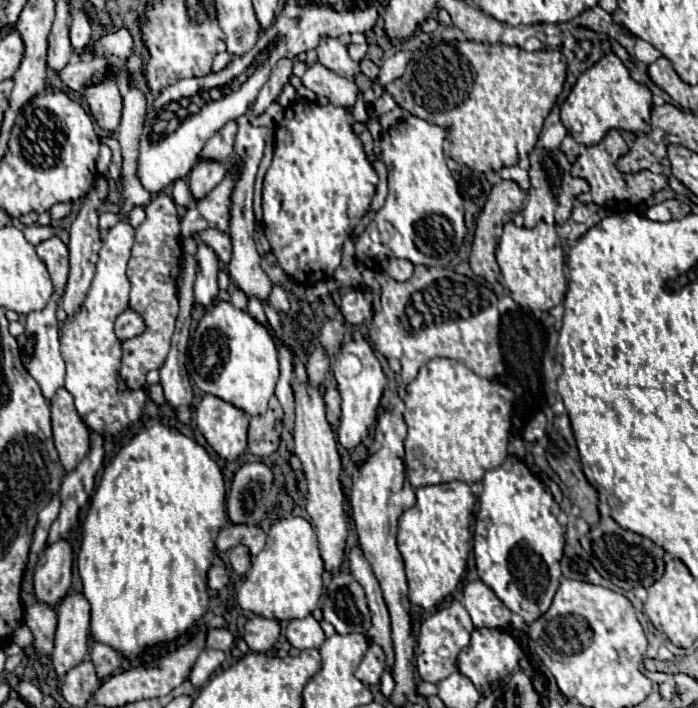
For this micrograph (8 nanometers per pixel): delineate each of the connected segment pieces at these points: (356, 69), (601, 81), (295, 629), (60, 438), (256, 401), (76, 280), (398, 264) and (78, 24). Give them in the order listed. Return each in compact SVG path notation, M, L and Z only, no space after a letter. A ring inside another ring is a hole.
M322 38L316 50L318 50L318 62L338 72L340 76L354 78L356 74L360 74L360 66L350 60L346 44L342 44L338 38Z
M606 54L600 62L596 62L590 70L582 72L578 82L574 84L570 96L560 108L560 118L568 134L584 144L598 144L608 130L626 130L626 132L650 132L650 110L652 110L652 94L646 86L636 84L626 66L620 62L616 54Z
M308 616L308 618L302 618L302 620L292 620L288 624L286 638L298 650L320 648L322 642L324 642L324 632L322 632L320 624L312 616Z
M60 388L54 400L50 400L50 410L54 444L60 454L60 462L66 470L72 470L90 450L88 428L78 416L74 408L74 398L66 388Z
M218 298L212 306L206 308L204 316L198 322L198 328L194 332L192 346L190 346L190 358L194 364L192 380L202 392L208 392L208 394L214 394L226 402L232 402L234 406L242 408L250 416L266 412L268 400L272 398L274 386L280 376L278 350L276 350L276 342L274 342L274 336L268 326L256 322L252 316L248 316L248 312L236 308L232 302Z
M98 176L96 182L94 182L94 188L86 196L86 202L84 202L80 214L76 216L76 220L72 222L72 228L70 228L70 242L68 242L70 276L68 276L68 284L66 284L64 296L62 296L62 308L68 314L74 314L80 308L80 304L86 298L86 292L90 288L90 282L92 282L92 276L94 276L94 264L98 260L98 250L102 246L100 232L98 232L98 212L102 210L106 200L108 200L108 178L106 176Z
M390 260L390 266L386 270L394 280L404 282L412 276L414 272L414 264L410 264L410 260Z
M76 10L72 14L72 20L70 20L70 40L72 40L72 48L76 54L84 52L86 46L90 44L90 22L88 22L88 16L84 10Z

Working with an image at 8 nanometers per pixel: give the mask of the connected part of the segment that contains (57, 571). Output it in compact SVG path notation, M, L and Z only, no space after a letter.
M68 540L48 544L34 570L34 590L40 602L56 606L72 582L72 546Z

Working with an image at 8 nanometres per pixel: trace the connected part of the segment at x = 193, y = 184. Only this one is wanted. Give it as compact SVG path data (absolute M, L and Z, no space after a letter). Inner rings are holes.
M200 158L200 162L194 164L194 168L190 172L190 178L188 178L192 196L196 200L204 198L210 190L214 190L224 180L226 172L228 172L226 164L216 162L216 160L204 160L204 158Z

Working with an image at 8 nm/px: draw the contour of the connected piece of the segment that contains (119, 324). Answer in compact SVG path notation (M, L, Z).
M128 308L126 312L122 312L122 314L118 316L114 330L116 330L118 340L124 342L124 340L128 340L128 338L134 338L134 336L142 334L142 332L146 330L146 322L142 320L142 316L140 316L138 312L134 312L134 310Z

